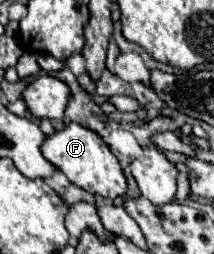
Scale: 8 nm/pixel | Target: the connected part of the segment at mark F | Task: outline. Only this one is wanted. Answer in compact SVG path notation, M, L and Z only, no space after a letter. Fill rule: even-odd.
M70 122L66 128L56 130L52 136L46 136L40 150L42 150L44 158L50 164L54 164L78 188L98 194L98 196L112 198L112 200L126 194L124 172L122 172L116 156L110 152L110 148L102 142L102 138L96 132L84 128L76 122Z

